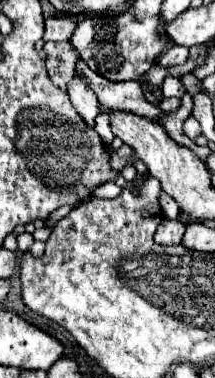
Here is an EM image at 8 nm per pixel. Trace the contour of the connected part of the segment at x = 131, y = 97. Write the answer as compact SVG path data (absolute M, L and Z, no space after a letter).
M80 57L76 61L76 71L82 77L82 81L98 95L102 107L130 111L134 115L142 115L148 119L162 115L162 111L144 97L140 83L108 81L106 77L90 71L90 67L86 67L86 63L82 63Z

